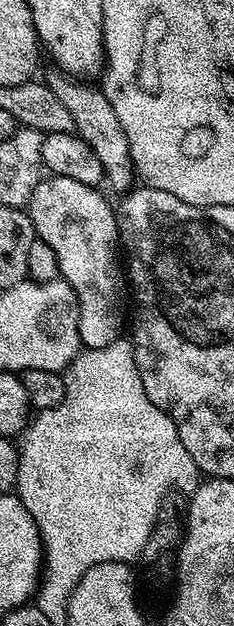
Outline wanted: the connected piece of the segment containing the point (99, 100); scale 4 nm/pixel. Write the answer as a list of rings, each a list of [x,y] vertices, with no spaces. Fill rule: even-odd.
[[[55,65],[49,68],[49,71],[42,75],[42,81],[48,86],[50,93],[54,93],[54,97],[58,97],[58,101],[62,101],[66,109],[70,109],[70,117],[74,117],[76,126],[75,134],[85,139],[90,149],[94,149],[98,161],[102,161],[107,186],[112,186],[114,190],[120,191],[119,193],[133,190],[138,174],[134,161],[130,157],[132,143],[126,141],[126,129],[119,123],[114,105],[110,105],[110,101],[104,96],[99,86],[91,87],[88,84],[91,82],[75,75],[67,75]]]

